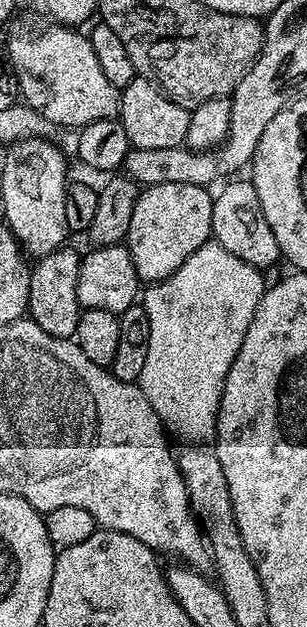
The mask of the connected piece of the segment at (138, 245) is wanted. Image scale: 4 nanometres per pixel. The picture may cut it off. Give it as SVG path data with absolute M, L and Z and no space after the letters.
M156 184L139 193L124 244L130 250L132 264L136 264L136 272L143 283L163 282L192 256L192 252L211 241L213 207L211 191L196 184Z

